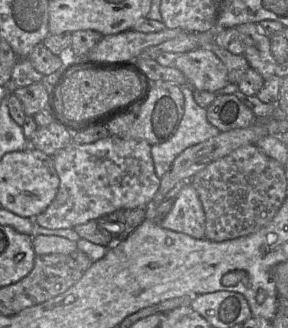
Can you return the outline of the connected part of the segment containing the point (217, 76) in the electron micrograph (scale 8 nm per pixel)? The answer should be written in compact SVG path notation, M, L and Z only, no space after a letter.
M209 48L180 53L172 66L185 75L193 90L216 92L229 84L225 65Z

